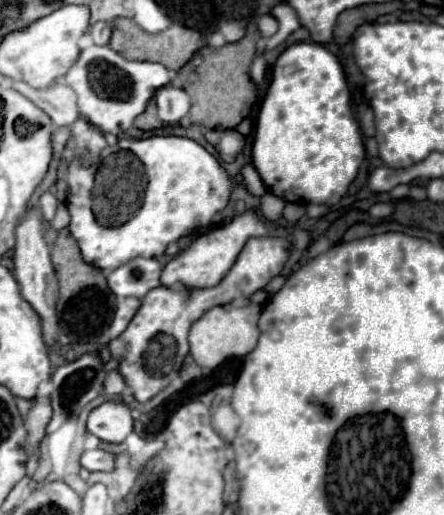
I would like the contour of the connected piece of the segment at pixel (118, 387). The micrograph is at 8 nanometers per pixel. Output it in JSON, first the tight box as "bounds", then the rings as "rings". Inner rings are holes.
{"bounds":[104,371,124,395],"rings":[[[110,371],[104,379],[104,391],[106,395],[118,395],[124,391],[124,381],[120,379],[120,373],[118,371]]]}

